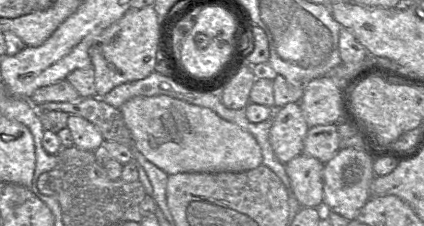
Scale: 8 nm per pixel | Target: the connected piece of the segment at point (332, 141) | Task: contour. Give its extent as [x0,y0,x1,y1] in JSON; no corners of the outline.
[304,124,341,163]

